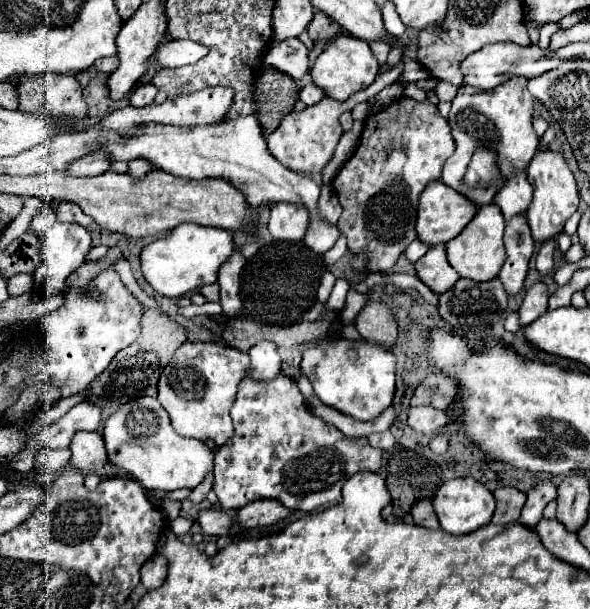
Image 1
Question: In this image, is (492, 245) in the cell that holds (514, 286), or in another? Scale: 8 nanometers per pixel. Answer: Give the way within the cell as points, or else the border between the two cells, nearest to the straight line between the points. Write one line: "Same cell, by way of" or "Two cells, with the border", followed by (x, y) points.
Two cells, with the border (498, 278), (500, 269), (507, 257), (503, 242), (505, 220)

